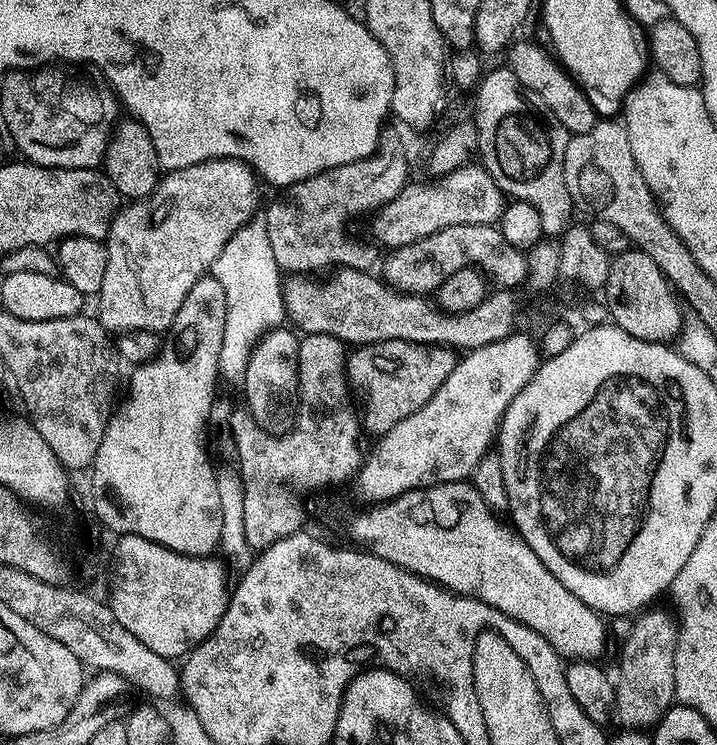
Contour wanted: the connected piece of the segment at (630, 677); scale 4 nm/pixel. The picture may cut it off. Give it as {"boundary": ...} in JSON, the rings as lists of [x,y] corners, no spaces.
{"boundary":[[[649,607],[635,617],[632,629],[620,648],[620,680],[615,681],[615,719],[625,728],[651,729],[660,723],[676,700],[674,690],[674,654],[680,637],[675,615],[664,608]]]}

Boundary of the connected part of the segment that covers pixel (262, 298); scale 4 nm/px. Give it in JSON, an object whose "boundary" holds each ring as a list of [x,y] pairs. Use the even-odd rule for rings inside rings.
{"boundary":[[[263,214],[251,216],[226,242],[222,254],[212,264],[211,275],[222,282],[226,290],[226,330],[222,334],[220,376],[232,380],[243,377],[246,362],[253,346],[272,328],[285,323],[285,285],[280,284],[282,273],[278,262],[274,262],[274,249],[270,246],[270,234],[266,234],[266,218]]]}

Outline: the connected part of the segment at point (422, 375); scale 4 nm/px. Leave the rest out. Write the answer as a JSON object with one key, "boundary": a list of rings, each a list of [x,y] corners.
{"boundary":[[[383,340],[373,344],[362,344],[356,352],[356,384],[354,380],[354,396],[360,399],[360,408],[368,416],[392,416],[392,424],[402,422],[402,418],[410,418],[414,410],[426,406],[430,398],[450,378],[450,370],[454,370],[458,359],[452,348],[437,348],[431,344],[418,342],[402,342],[401,340]]]}

